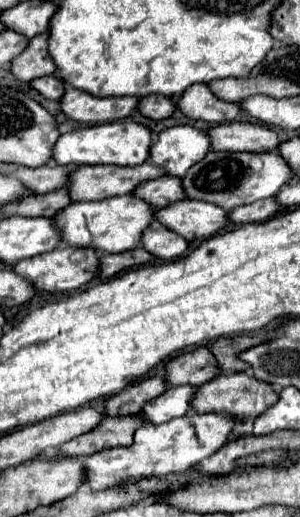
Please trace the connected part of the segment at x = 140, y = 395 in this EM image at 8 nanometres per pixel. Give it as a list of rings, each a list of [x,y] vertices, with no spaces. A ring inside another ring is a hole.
[[[153,376],[147,378],[139,384],[133,384],[129,388],[125,388],[123,392],[111,396],[103,408],[103,412],[107,416],[131,416],[131,414],[141,414],[143,412],[143,404],[147,404],[149,400],[155,400],[157,396],[161,396],[167,390],[167,380],[163,376]]]

